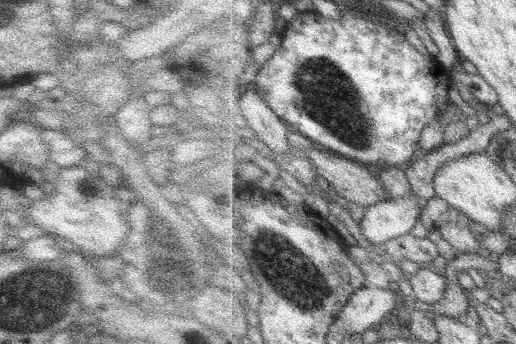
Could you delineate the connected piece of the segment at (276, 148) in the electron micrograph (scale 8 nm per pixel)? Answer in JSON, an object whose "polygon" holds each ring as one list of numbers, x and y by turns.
{"polygon":[[246,82,248,91,242,95,240,107,247,124,253,129,254,135,265,143,277,156,289,156,297,153,288,144,288,133,291,125,268,105,267,99,253,86]]}

